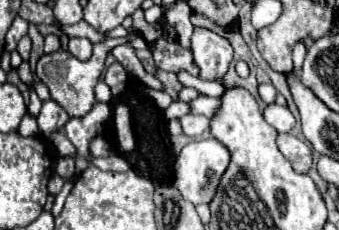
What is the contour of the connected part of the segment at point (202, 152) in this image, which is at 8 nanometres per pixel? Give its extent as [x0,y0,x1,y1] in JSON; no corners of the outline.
[176,138,230,206]

